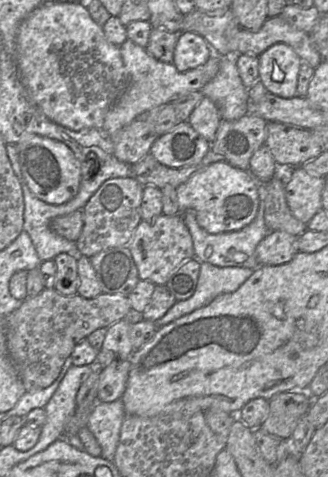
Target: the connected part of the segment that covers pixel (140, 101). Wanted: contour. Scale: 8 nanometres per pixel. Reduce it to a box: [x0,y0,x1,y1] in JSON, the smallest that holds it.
[100,39,221,137]

